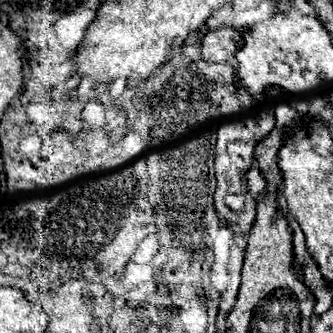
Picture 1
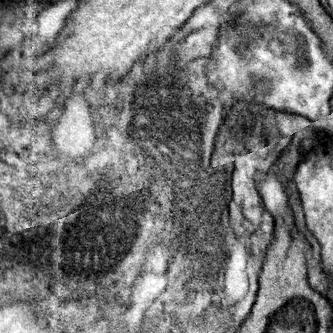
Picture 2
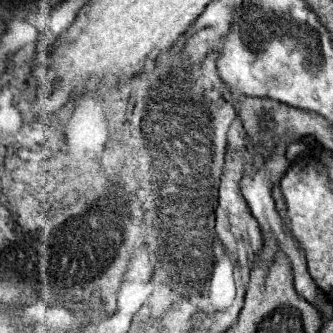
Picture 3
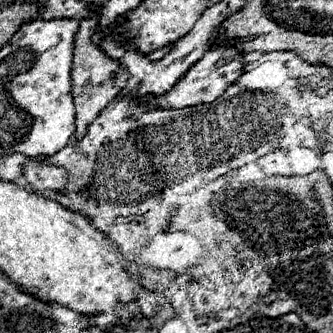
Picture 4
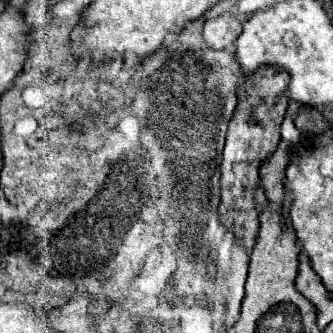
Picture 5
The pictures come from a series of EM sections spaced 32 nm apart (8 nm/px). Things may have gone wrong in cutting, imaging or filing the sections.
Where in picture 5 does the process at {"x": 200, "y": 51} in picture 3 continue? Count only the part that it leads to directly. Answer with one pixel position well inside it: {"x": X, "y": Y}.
{"x": 220, "y": 32}

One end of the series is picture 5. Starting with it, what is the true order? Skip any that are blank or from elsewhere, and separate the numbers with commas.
5, 1, 2, 3, 4

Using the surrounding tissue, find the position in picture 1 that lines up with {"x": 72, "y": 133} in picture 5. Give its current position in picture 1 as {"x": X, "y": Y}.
{"x": 76, "y": 149}

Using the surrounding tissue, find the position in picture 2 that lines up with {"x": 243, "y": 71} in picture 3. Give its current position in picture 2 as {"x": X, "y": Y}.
{"x": 230, "y": 76}

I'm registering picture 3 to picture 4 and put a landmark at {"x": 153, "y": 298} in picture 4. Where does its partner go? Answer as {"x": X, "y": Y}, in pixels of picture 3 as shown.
{"x": 46, "y": 113}

